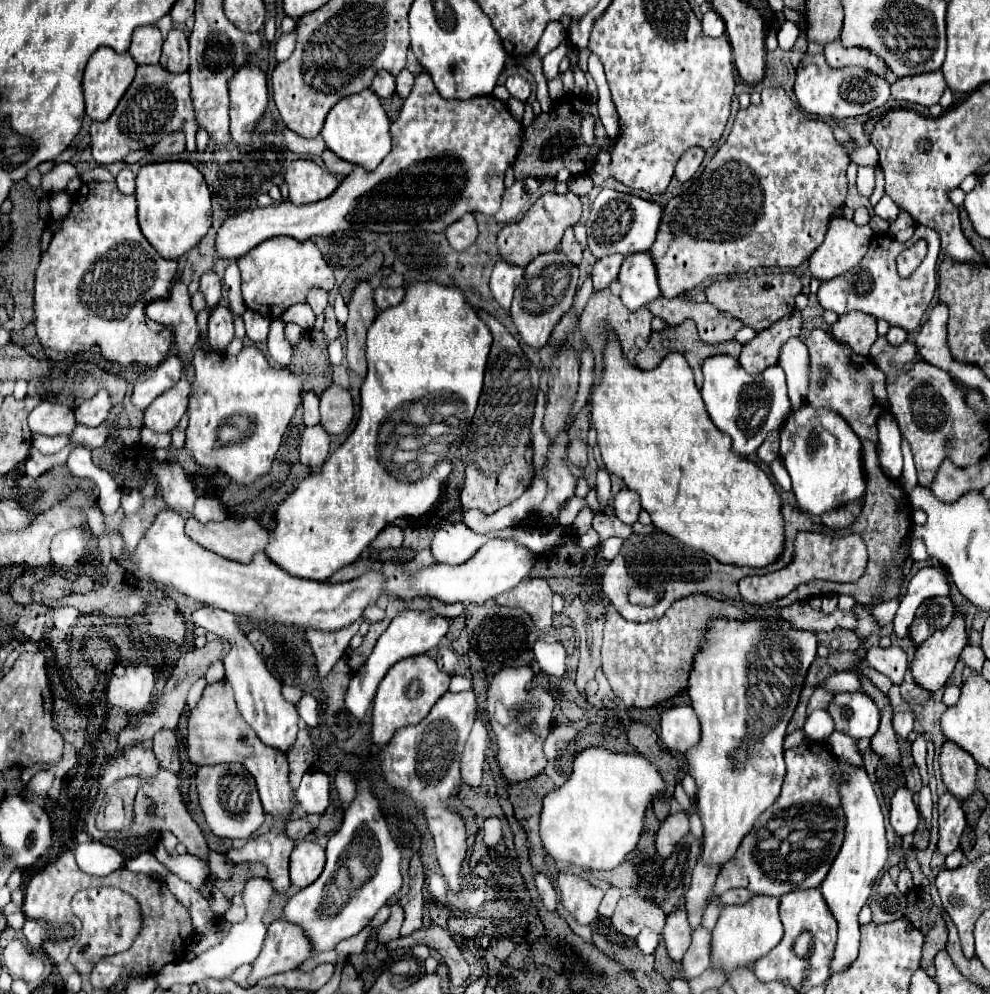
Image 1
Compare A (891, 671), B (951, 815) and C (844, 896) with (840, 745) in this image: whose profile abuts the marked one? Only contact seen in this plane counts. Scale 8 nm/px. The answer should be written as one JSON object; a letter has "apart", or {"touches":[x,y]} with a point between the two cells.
{"A":"apart","B":"apart","C":{"touches":[848,764]}}

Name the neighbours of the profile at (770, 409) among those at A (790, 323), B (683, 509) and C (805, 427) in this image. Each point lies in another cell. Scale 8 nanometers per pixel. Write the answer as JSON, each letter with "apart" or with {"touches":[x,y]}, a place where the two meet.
{"A":{"touches":[755,373]},"B":{"touches":[718,427]},"C":{"touches":[785,419]}}

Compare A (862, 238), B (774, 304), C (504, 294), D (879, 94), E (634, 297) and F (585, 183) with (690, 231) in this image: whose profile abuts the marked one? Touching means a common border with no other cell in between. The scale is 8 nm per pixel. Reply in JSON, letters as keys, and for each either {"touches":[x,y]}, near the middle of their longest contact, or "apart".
{"A":{"touches":[824,237]},"B":{"touches":[716,277]},"C":"apart","D":{"touches":[800,107]},"E":{"touches":[655,272]},"F":"apart"}

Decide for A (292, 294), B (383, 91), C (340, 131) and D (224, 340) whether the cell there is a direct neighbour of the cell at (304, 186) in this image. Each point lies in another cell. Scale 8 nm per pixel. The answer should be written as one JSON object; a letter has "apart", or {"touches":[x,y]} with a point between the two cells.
{"A":"apart","B":"apart","C":"apart","D":"apart"}

